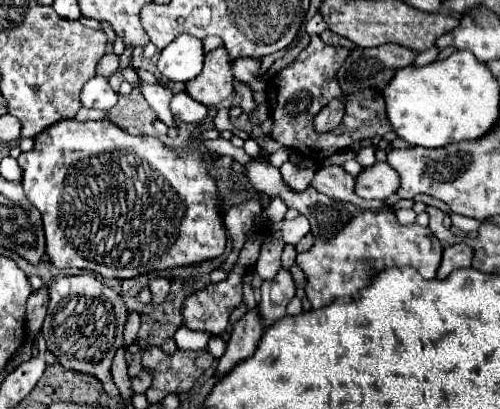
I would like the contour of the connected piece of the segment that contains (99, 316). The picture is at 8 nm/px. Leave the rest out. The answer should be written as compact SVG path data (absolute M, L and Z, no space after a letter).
M59 275L49 283L49 309L41 331L45 335L47 349L65 369L95 373L105 381L107 391L113 391L117 387L111 385L111 361L115 351L123 345L125 319L127 309L121 295L103 285L97 275Z

